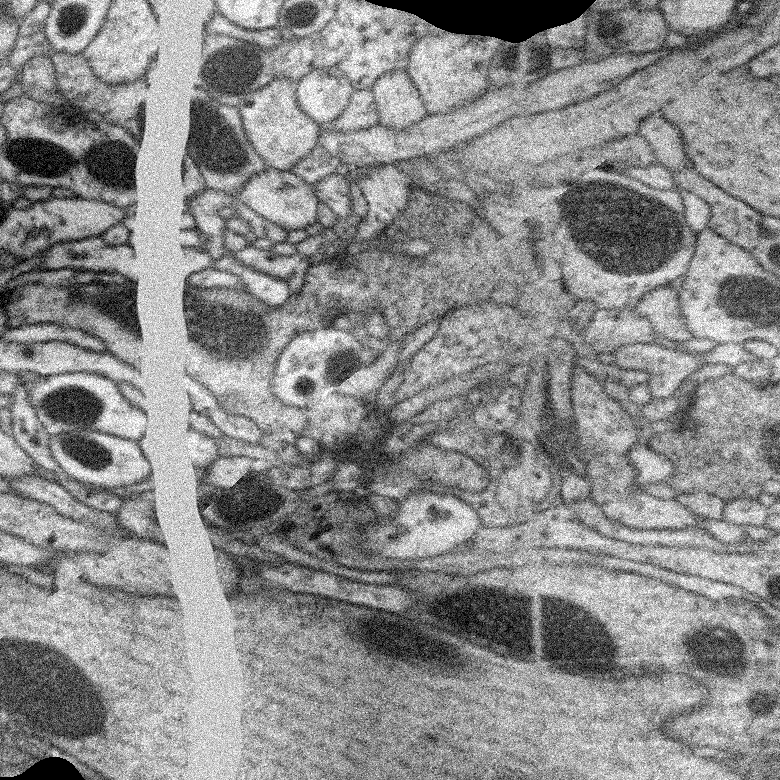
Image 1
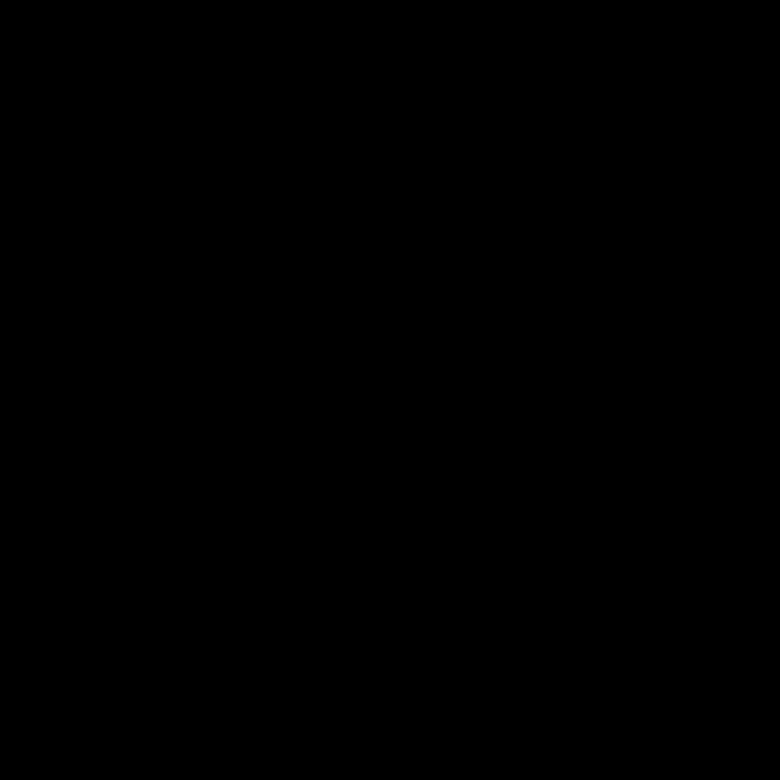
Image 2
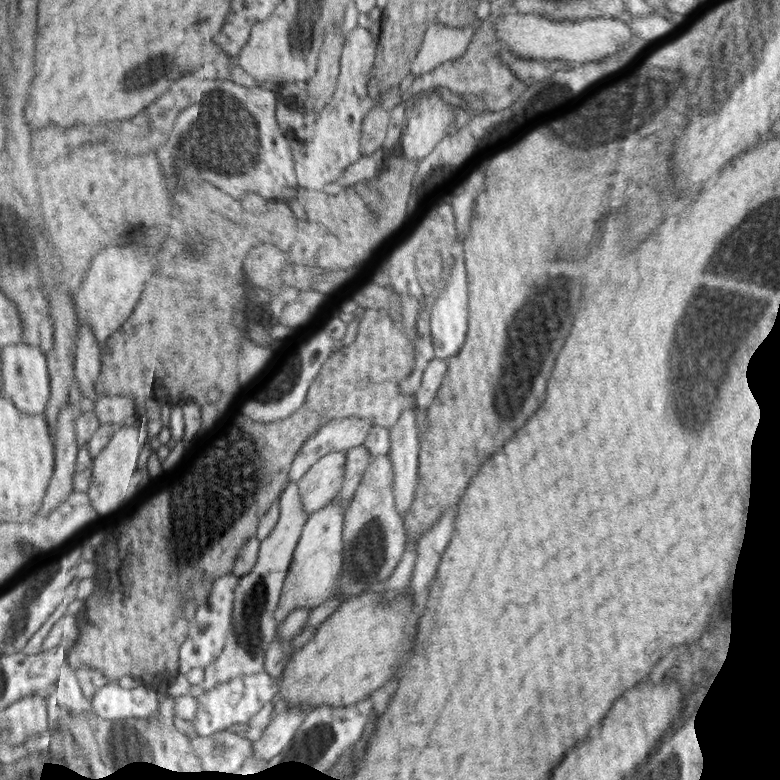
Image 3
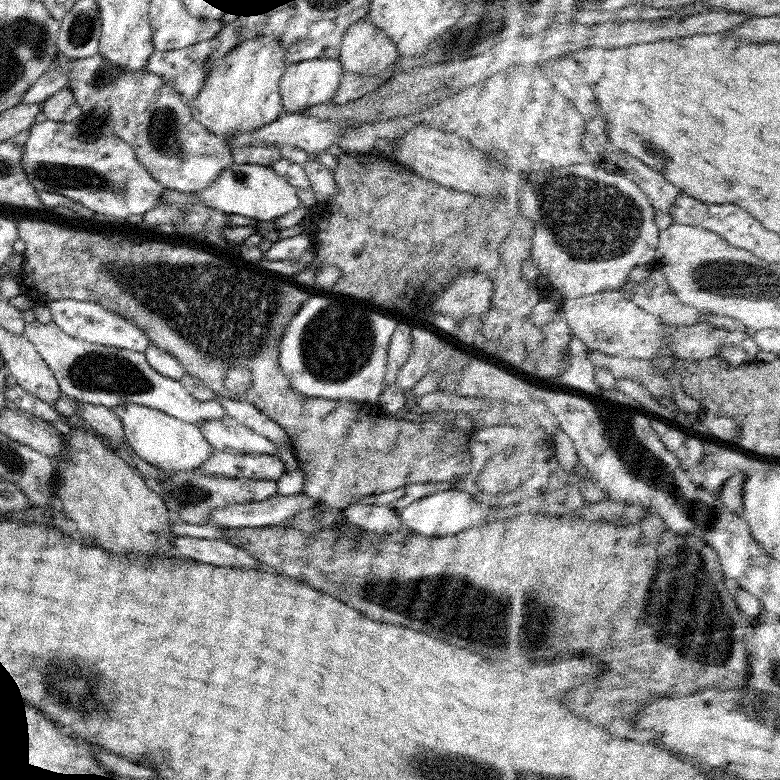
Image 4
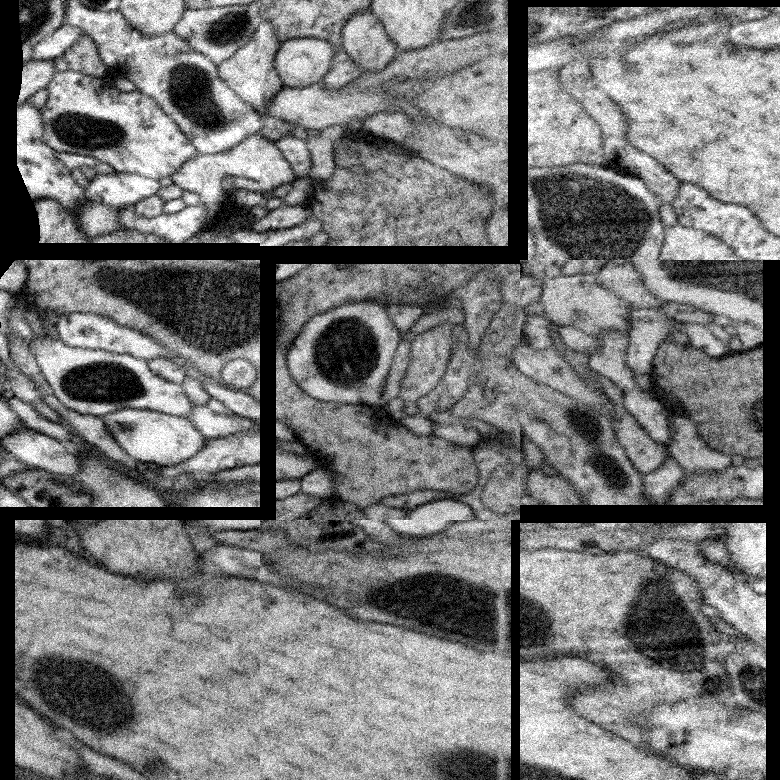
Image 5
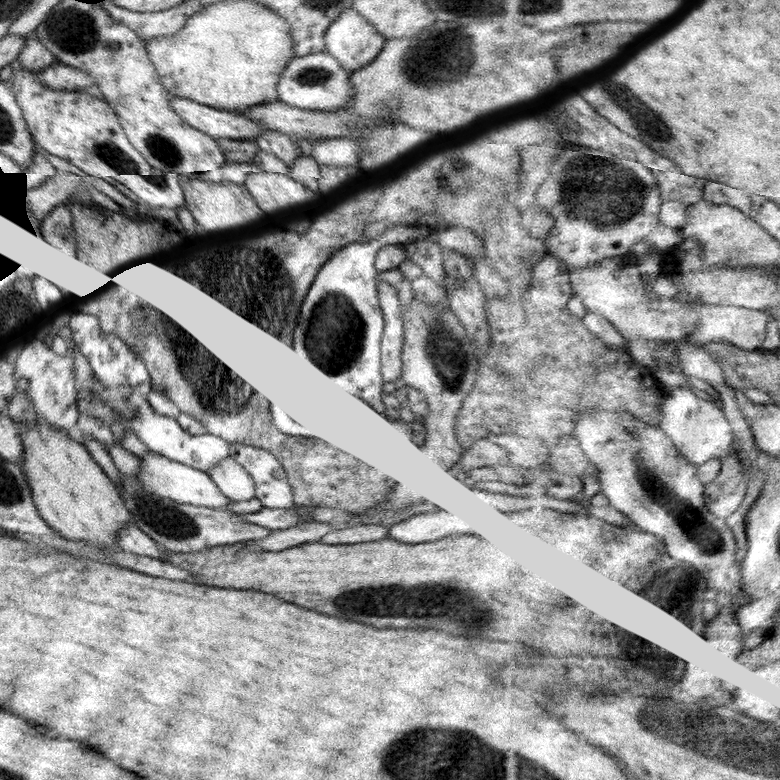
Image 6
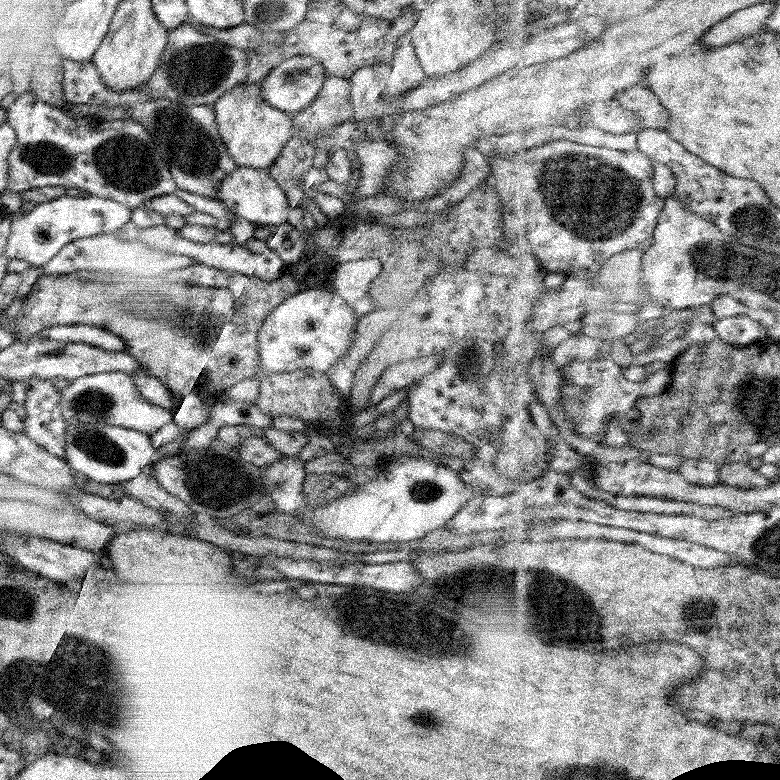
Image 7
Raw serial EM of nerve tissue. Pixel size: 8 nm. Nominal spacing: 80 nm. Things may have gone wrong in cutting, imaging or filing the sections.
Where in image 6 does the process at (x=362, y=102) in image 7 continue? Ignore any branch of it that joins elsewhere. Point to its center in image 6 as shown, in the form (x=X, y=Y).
(x=351, y=41)

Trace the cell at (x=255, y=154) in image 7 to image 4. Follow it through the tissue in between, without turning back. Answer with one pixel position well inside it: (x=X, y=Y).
(x=241, y=93)

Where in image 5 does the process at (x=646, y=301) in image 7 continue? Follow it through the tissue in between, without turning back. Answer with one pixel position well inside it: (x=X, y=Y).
(x=625, y=280)

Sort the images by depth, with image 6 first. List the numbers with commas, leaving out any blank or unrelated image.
6, 3, 4, 5, 1, 7

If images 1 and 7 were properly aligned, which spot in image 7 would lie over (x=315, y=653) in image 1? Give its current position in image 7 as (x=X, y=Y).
(x=301, y=636)

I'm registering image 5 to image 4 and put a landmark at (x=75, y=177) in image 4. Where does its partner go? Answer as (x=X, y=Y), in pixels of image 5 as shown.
(x=102, y=136)

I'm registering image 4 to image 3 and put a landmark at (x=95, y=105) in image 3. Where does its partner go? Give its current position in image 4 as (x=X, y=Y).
(x=603, y=106)

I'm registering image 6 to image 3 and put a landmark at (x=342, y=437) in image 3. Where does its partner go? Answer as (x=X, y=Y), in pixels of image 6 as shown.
(x=267, y=485)

